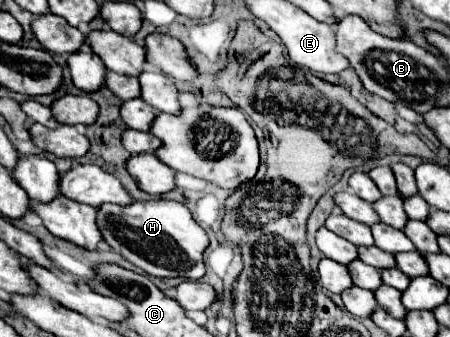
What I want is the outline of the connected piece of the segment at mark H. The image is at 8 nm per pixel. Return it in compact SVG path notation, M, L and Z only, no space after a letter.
M160 198L134 202L130 208L106 204L106 208L98 208L98 226L114 252L120 252L128 262L146 270L150 276L182 276L188 280L200 280L206 274L202 254L208 248L210 238L196 224L190 210L180 202Z

